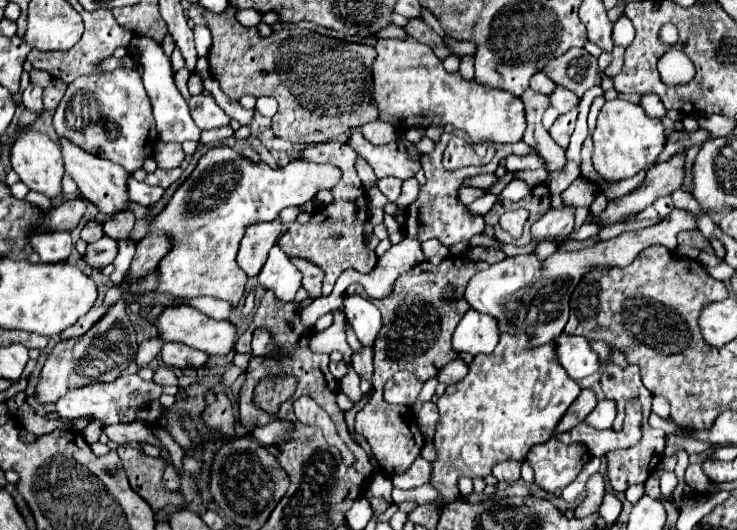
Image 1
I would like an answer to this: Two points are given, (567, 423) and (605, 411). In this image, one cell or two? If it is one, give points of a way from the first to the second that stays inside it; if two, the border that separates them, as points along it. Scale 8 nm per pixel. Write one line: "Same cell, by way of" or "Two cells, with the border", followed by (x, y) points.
Two cells, with the border (584, 421), (592, 413), (592, 410), (594, 410), (594, 408), (597, 406), (597, 403), (599, 402)

